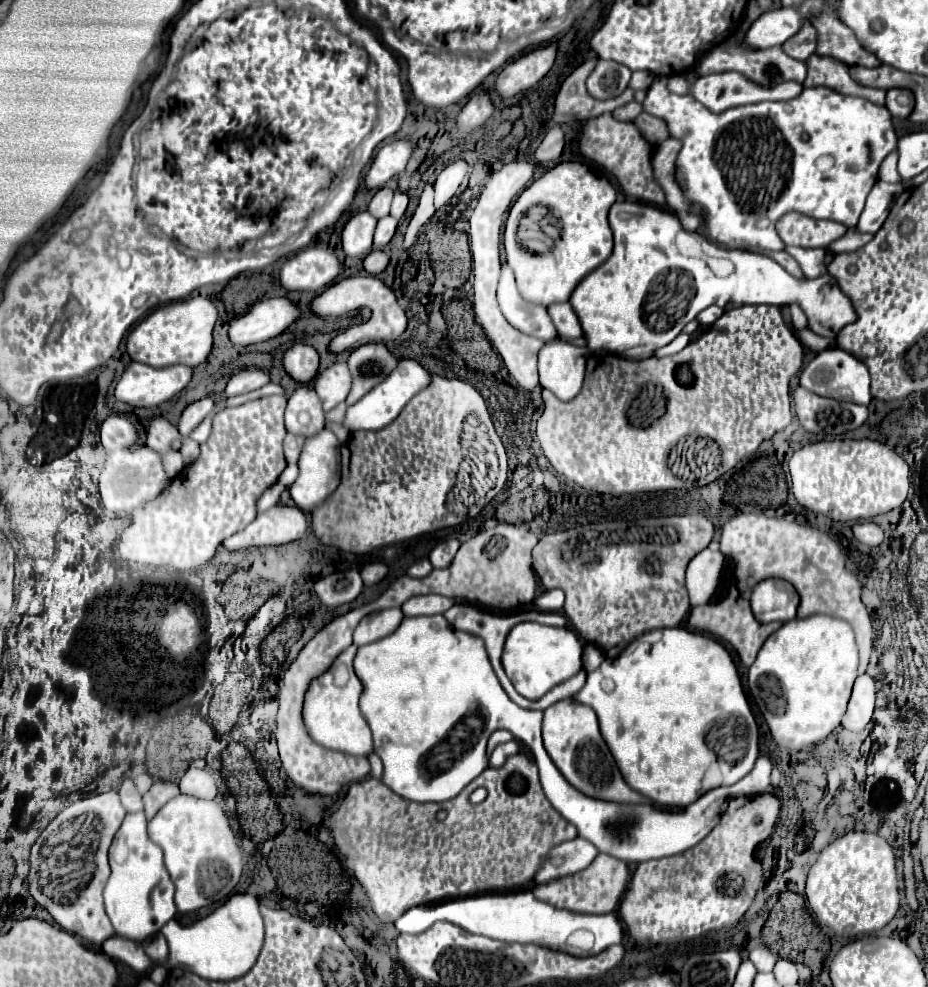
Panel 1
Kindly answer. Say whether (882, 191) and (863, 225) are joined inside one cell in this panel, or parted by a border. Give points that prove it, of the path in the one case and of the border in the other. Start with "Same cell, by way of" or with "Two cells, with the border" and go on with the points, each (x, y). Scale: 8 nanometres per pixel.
Same cell, by way of (875, 207)

